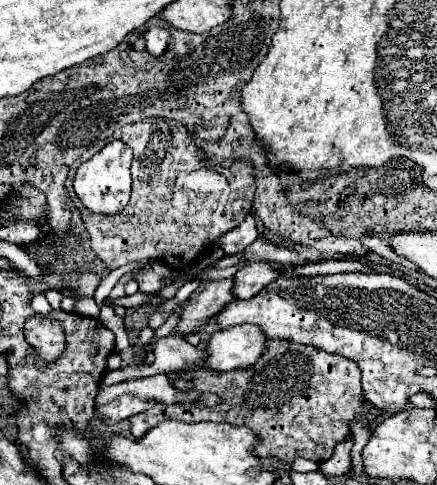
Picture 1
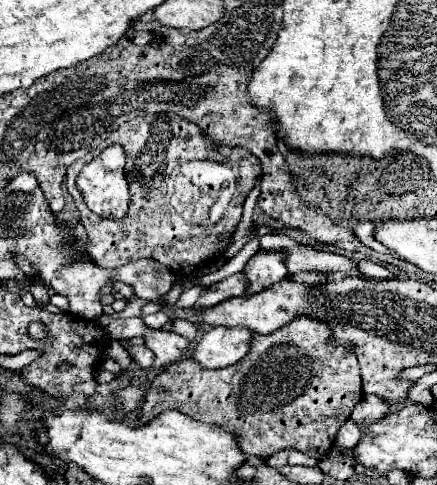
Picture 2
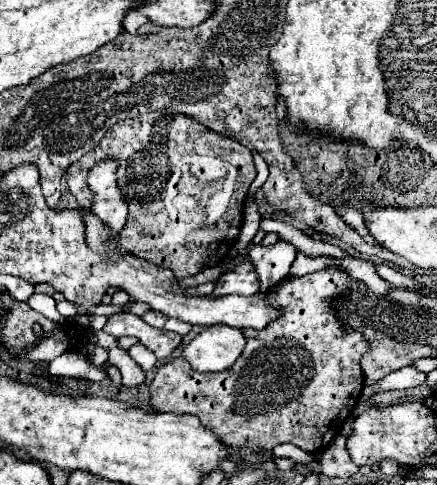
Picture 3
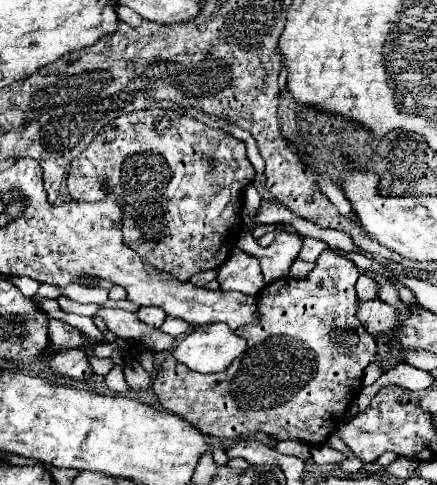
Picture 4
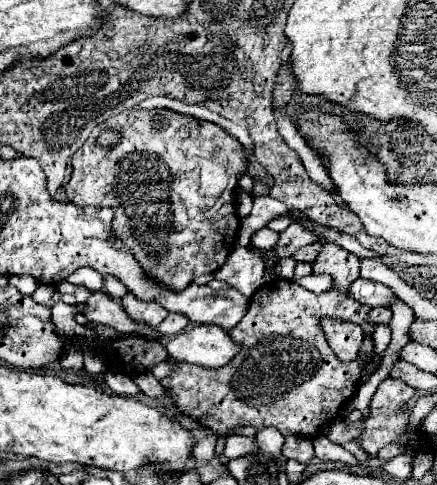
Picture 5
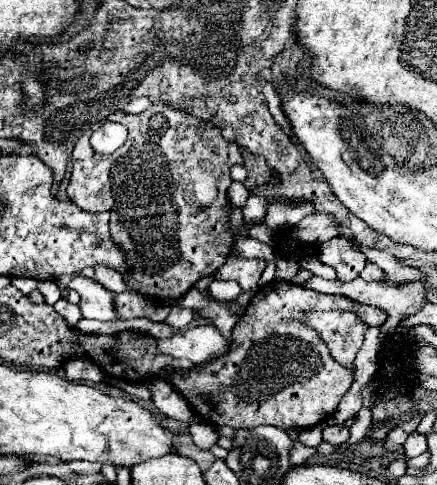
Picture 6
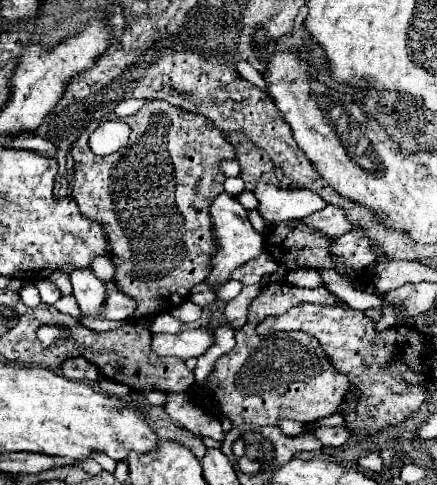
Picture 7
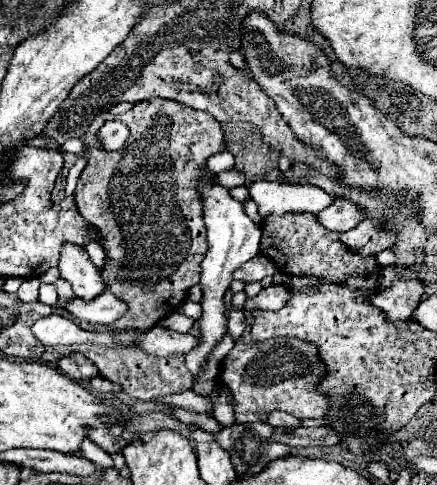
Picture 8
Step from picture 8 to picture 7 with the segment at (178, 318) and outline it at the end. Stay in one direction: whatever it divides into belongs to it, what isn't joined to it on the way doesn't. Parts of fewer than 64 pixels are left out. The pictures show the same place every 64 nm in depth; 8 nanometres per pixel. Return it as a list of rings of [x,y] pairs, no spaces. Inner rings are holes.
[[[170,312],[152,317],[148,324],[150,324],[152,332],[172,332],[174,334],[174,332],[180,332],[184,328],[184,322],[178,320],[176,316],[172,316]]]

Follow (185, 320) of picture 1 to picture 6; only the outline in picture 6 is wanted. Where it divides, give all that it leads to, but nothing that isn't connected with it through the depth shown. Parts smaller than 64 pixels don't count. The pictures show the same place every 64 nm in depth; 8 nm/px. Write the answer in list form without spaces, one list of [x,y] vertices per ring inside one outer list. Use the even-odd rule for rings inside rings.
[[[228,260],[216,274],[222,280],[236,280],[242,290],[256,290],[260,274],[266,268],[266,260]]]

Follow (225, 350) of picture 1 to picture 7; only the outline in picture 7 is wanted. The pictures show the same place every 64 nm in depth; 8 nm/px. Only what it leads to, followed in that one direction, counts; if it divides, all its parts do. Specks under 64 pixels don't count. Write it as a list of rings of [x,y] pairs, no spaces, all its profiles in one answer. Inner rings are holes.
[[[208,328],[184,330],[180,334],[152,334],[152,350],[158,356],[192,358],[202,356],[214,342],[214,334]]]

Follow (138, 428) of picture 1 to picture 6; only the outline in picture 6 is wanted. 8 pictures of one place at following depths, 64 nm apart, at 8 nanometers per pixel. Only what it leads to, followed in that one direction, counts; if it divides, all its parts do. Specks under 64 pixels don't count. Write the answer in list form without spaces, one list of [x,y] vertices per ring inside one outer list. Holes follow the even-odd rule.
[[[338,236],[320,244],[320,262],[336,270],[340,282],[350,282],[360,276],[366,266],[366,254],[362,254],[356,240]],[[272,280],[270,284],[264,284],[258,288],[258,294],[250,300],[250,306],[242,320],[232,330],[232,344],[226,356],[210,362],[204,370],[196,372],[190,370],[184,376],[176,376],[172,384],[180,390],[180,394],[188,400],[188,404],[196,410],[196,414],[206,420],[214,422],[216,426],[232,426],[232,428],[256,428],[262,424],[276,426],[280,430],[286,428],[310,428],[330,414],[336,412],[342,396],[352,384],[354,372],[344,366],[340,366],[328,352],[322,338],[312,330],[306,328],[300,322],[300,316],[306,310],[348,310],[356,312],[368,326],[382,326],[386,322],[386,312],[376,306],[364,306],[358,302],[352,302],[344,296],[332,296],[314,292],[308,288],[300,288],[298,284],[284,282],[284,280]]]

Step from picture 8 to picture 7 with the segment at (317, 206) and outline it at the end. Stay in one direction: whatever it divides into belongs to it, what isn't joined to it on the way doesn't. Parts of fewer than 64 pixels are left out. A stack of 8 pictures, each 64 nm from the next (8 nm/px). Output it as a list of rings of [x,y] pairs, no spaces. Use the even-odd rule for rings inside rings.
[[[266,182],[256,184],[254,196],[258,198],[260,214],[268,224],[288,218],[306,218],[326,206],[326,200],[308,188],[278,188]]]

